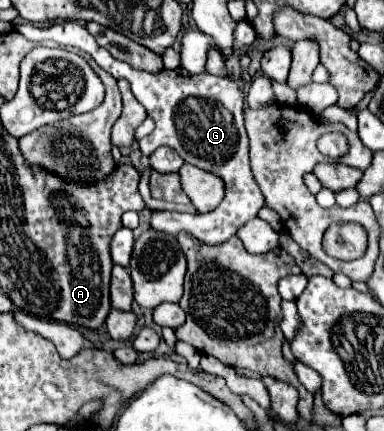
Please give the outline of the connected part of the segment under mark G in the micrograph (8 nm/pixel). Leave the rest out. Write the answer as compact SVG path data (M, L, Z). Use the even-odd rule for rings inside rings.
M62 22L48 28L38 28L32 24L24 24L16 28L32 42L54 40L62 46L74 46L86 54L90 54L100 68L110 72L116 80L126 78L132 86L136 100L146 108L148 116L154 120L156 128L152 134L138 140L140 152L150 156L158 146L174 148L188 164L194 164L202 170L208 170L224 180L225 196L220 206L208 214L180 214L168 210L152 210L150 224L158 232L178 234L182 230L194 234L198 240L206 244L220 244L234 236L240 226L258 216L258 210L264 206L264 196L254 180L250 158L248 158L248 136L244 128L244 94L238 84L230 78L204 74L188 74L184 68L162 70L158 74L148 74L134 70L130 64L112 58L104 48L100 48L94 36L76 22Z

